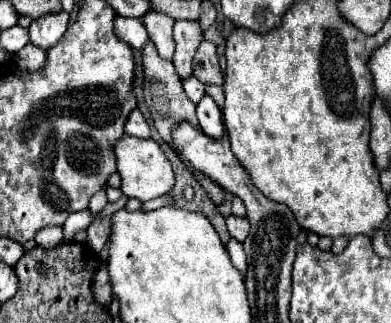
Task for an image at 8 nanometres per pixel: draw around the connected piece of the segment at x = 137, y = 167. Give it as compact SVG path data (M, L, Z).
M122 136L118 144L114 144L114 154L116 154L116 168L122 178L122 192L128 198L138 198L142 202L158 198L162 194L168 194L174 186L174 170L170 166L170 160L164 156L160 146L152 140L138 140L134 136Z

